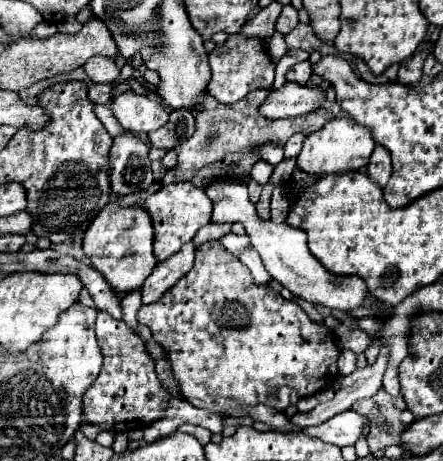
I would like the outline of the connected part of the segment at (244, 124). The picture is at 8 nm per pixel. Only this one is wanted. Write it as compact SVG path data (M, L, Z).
M256 89L250 91L248 97L242 101L236 101L234 105L222 105L214 97L206 95L204 97L204 109L194 113L196 117L196 133L182 145L176 147L178 153L178 167L168 169L166 175L162 177L162 185L168 183L180 183L180 181L190 181L194 185L206 187L214 177L230 177L242 181L244 173L252 169L252 165L258 161L254 155L254 149L266 141L278 141L286 143L292 133L300 131L300 125L306 129L306 133L322 129L334 115L326 109L316 109L314 113L304 115L304 123L300 117L294 119L266 119L258 113L258 107L266 99L268 91L266 89Z

